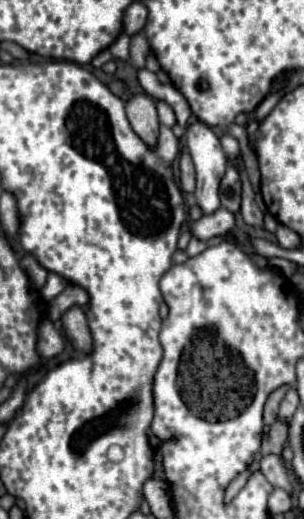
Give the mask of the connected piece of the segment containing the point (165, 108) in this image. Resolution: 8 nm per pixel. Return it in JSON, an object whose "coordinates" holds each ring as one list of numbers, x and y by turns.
{"coordinates":[[158,102,156,104,156,108,158,108,158,116,160,116,160,122,164,124,164,126,174,126,176,124,176,116,174,116,174,110,166,104,166,102]]}

